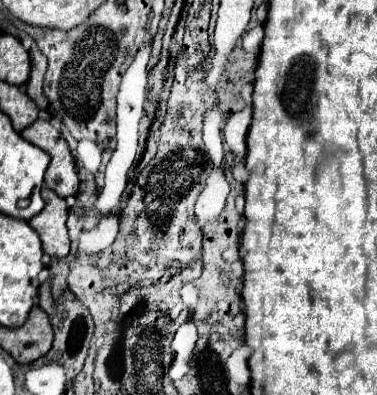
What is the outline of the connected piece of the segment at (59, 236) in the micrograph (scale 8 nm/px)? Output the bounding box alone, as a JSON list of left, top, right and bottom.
[29,187,69,257]

